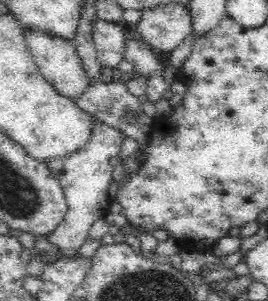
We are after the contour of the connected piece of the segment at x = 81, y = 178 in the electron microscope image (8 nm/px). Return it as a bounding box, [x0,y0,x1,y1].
[35,116,126,264]

